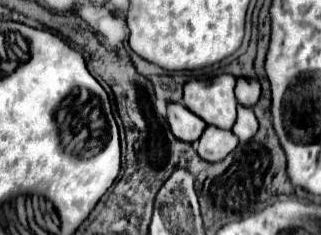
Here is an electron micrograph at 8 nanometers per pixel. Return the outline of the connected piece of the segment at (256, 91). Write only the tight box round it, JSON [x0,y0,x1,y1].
[235,77,261,107]

